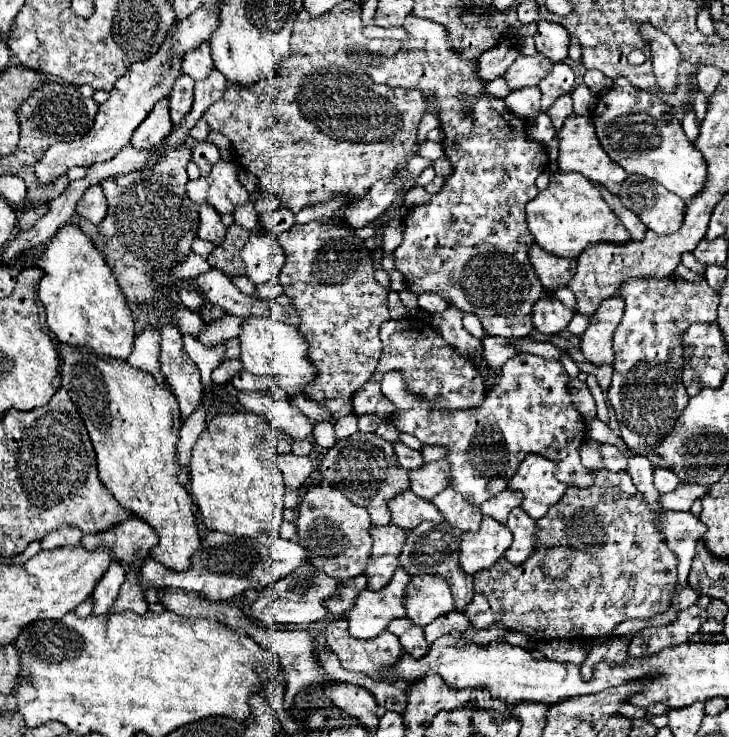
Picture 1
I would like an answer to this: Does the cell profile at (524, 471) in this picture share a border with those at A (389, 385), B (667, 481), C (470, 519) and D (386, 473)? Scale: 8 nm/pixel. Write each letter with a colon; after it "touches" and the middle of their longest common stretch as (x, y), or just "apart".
A: touches (544, 457)
B: apart
C: apart
D: apart

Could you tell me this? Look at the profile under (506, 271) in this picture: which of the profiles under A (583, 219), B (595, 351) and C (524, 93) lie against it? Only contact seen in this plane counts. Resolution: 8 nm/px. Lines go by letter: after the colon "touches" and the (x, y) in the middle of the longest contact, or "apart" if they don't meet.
A: touches (526, 218)
B: apart
C: touches (512, 113)

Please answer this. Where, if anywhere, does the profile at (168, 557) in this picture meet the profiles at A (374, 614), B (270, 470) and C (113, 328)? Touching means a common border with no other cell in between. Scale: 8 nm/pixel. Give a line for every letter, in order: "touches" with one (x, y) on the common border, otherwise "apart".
A: apart
B: touches (193, 502)
C: touches (92, 351)

